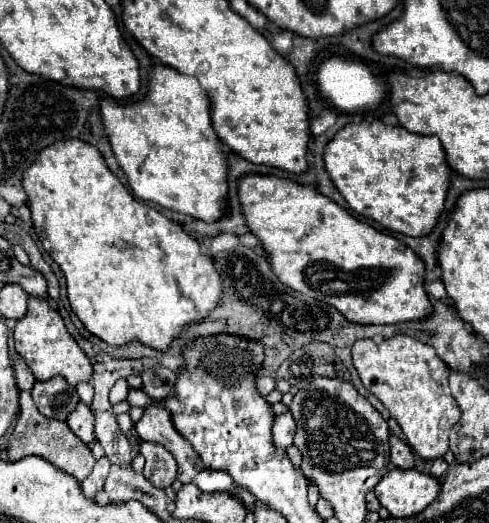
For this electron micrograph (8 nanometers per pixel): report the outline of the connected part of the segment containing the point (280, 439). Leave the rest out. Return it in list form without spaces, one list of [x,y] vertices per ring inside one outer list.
[[[291,413],[279,415],[277,423],[273,425],[273,445],[277,449],[287,449],[289,445],[293,445],[293,437],[295,437],[295,421]]]

